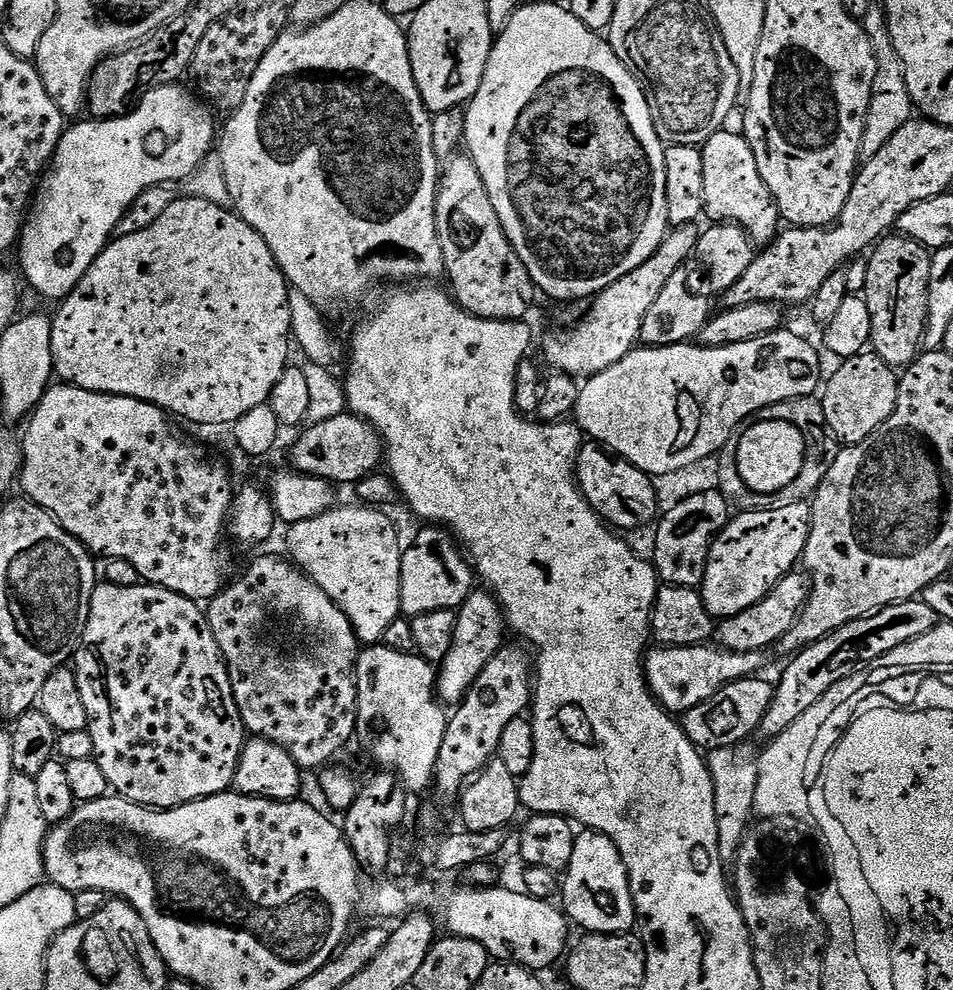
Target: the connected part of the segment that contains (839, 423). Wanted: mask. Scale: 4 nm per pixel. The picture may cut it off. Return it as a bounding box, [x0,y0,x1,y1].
[822,350,900,445]

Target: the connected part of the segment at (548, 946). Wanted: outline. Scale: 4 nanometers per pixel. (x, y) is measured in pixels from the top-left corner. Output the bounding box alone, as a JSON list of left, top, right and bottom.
[440,886,570,974]

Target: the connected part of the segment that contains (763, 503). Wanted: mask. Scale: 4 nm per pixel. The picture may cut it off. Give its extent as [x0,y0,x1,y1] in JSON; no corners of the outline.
[718,431,839,512]

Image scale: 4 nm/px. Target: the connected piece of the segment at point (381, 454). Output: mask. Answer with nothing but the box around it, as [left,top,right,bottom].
[291,414,386,486]

